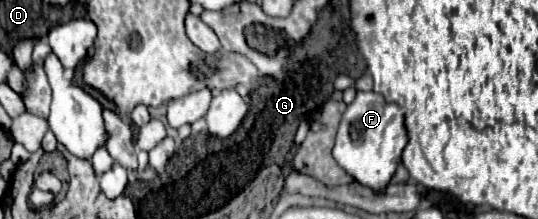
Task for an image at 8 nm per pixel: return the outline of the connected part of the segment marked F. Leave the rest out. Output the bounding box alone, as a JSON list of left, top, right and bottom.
[332,92,408,194]

